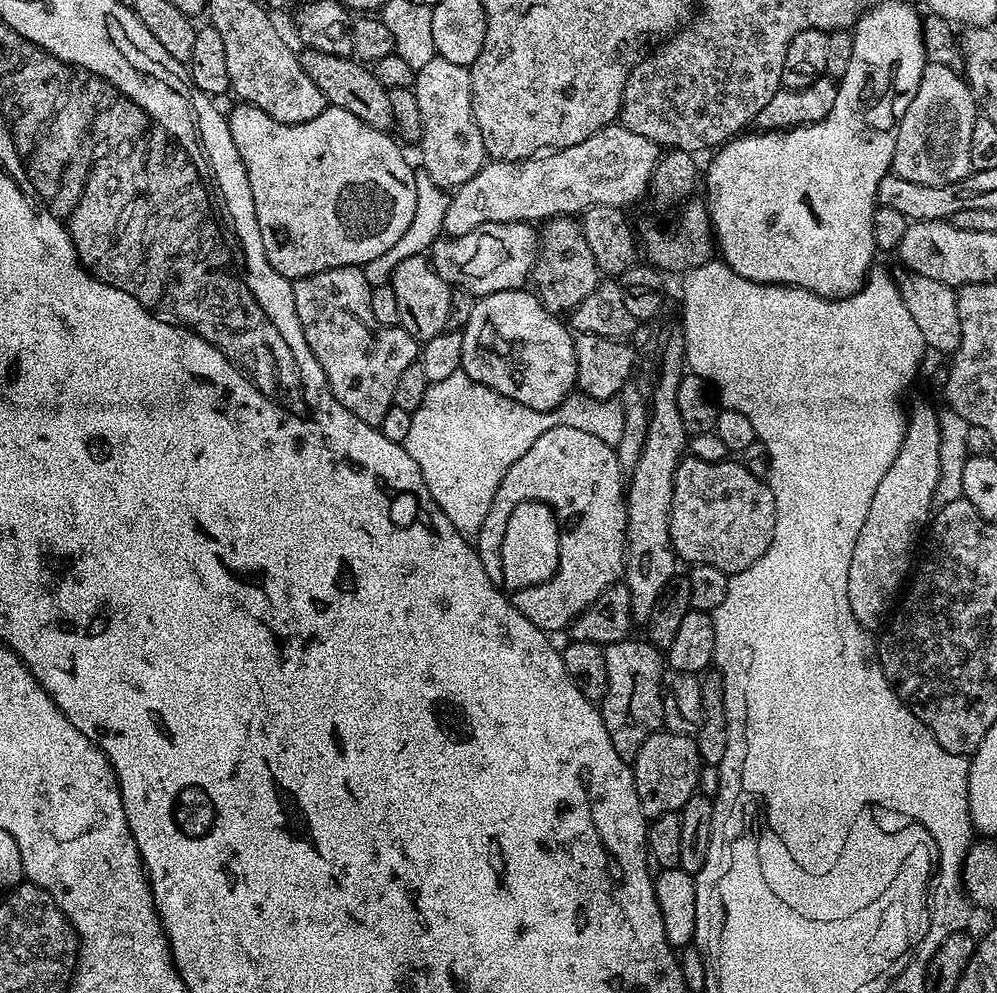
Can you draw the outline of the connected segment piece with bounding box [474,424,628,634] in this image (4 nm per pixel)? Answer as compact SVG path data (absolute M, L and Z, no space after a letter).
M554 426L554 430L546 430L510 470L506 470L506 478L502 478L502 486L498 486L498 494L494 494L494 502L490 502L490 514L486 514L486 522L482 522L482 530L474 537L474 547L480 555L486 574L490 574L490 582L503 585L502 578L502 534L506 534L506 522L510 522L510 514L514 514L514 506L527 500L537 500L552 507L556 521L560 523L561 553L572 552L572 588L522 588L515 593L514 603L534 626L544 632L555 634L569 627L572 621L579 618L590 605L611 585L617 583L624 574L624 562L628 546L628 501L626 499L626 472L620 467L616 457L616 449L611 444L594 438L594 434L586 434L586 430L574 430L574 426Z

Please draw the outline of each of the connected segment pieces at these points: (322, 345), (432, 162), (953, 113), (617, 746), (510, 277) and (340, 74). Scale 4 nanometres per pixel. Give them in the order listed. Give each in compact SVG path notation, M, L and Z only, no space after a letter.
M363 267L331 268L295 281L292 289L298 322L302 322L302 334L306 334L306 346L310 346L314 358L318 358L318 366L322 366L326 374L334 398L338 398L350 414L362 418L362 422L379 426L382 418L386 418L386 410L392 408L394 389L398 387L398 378L402 378L402 370L417 363L421 345L406 329L391 328L374 318L374 310L370 310L373 287L364 277Z
M440 55L414 72L414 91L422 113L422 134L418 141L422 170L445 190L461 188L486 163L478 122L472 117L472 73Z
M925 63L918 94L914 94L914 102L910 102L900 123L891 171L906 178L906 182L918 182L922 186L950 186L950 182L965 180L974 171L970 162L970 134L977 118L978 103L965 77L945 64Z
M629 638L622 642L614 642L604 648L606 658L606 674L608 675L608 689L602 703L599 705L600 716L604 719L606 730L610 734L610 742L614 742L614 750L626 761L635 761L638 750L646 738L661 731L664 723L664 689L662 681L666 671L666 660L661 649L647 639L635 640Z
M506 222L505 224L483 224L470 230L470 234L440 238L430 249L430 259L436 273L453 289L461 288L469 292L471 296L479 298L495 292L523 289L529 283L532 267L536 265L537 251L538 232L531 223Z
M304 48L298 57L302 70L306 70L314 86L322 90L322 94L328 99L331 107L346 110L354 114L354 118L362 118L362 122L366 122L366 126L371 128L388 130L393 127L389 89L382 86L382 82L378 82L371 67L365 66L355 58L322 54L322 50L313 48Z

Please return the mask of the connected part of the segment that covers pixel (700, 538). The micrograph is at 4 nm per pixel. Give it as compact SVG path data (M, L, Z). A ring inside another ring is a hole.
M688 454L681 459L678 470L674 474L674 482L672 483L672 505L670 506L670 542L672 549L676 552L677 557L681 561L685 560L685 565L705 564L706 566L718 566L718 570L729 574L735 574L746 570L750 566L754 566L754 562L758 562L758 558L762 558L762 554L766 554L766 550L770 546L770 542L774 538L774 526L776 525L776 499L772 493L771 487L763 479L755 477L750 470L744 468L743 463L734 462L735 459L720 460L717 464L714 462L702 462L702 458Z

